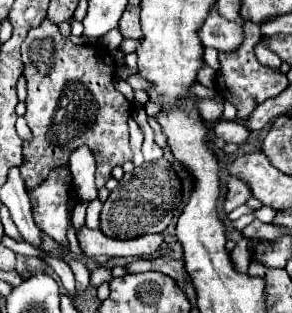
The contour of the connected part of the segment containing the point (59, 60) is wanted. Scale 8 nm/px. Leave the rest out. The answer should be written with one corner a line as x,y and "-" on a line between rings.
43,20
35,30
31,30
21,44
21,54
23,54
23,64
25,72
23,76
27,78
27,124
31,128
33,138
27,140
23,146
23,164
21,164
21,176
25,180
27,190
39,186
51,168
55,166
65,166
69,162
69,154
87,144
89,148
95,150
97,158
96,184
97,189
102,188
111,178
111,170
115,166
123,166
127,160
133,158
131,142
129,142
129,130
127,130
127,120
131,116
131,104
123,94
119,94
113,86
115,78
115,60
113,56
103,50
103,48
93,48
93,46
77,46
71,40
63,38
59,28
53,26
49,20

